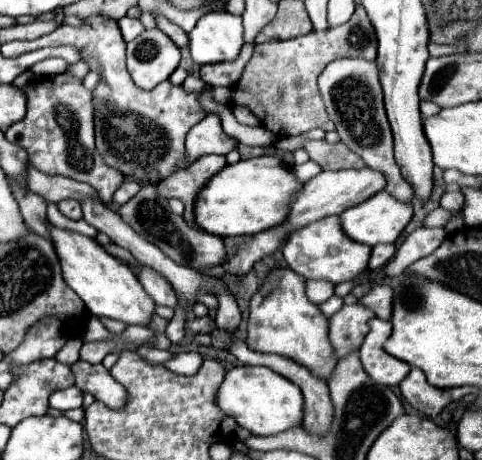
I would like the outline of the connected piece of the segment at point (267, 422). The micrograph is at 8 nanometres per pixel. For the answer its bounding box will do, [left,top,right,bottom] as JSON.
[215,365,303,435]

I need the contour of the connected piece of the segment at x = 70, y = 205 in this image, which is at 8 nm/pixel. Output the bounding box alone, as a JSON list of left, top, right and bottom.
[57,199,83,219]

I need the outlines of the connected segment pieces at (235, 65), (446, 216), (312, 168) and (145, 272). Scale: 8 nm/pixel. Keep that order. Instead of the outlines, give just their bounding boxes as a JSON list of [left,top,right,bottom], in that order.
[[201,45,253,87],[425,209,453,227],[293,161,323,183],[139,267,177,309]]

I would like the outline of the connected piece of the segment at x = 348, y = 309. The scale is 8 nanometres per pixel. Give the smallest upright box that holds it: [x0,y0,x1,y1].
[329,303,375,361]

